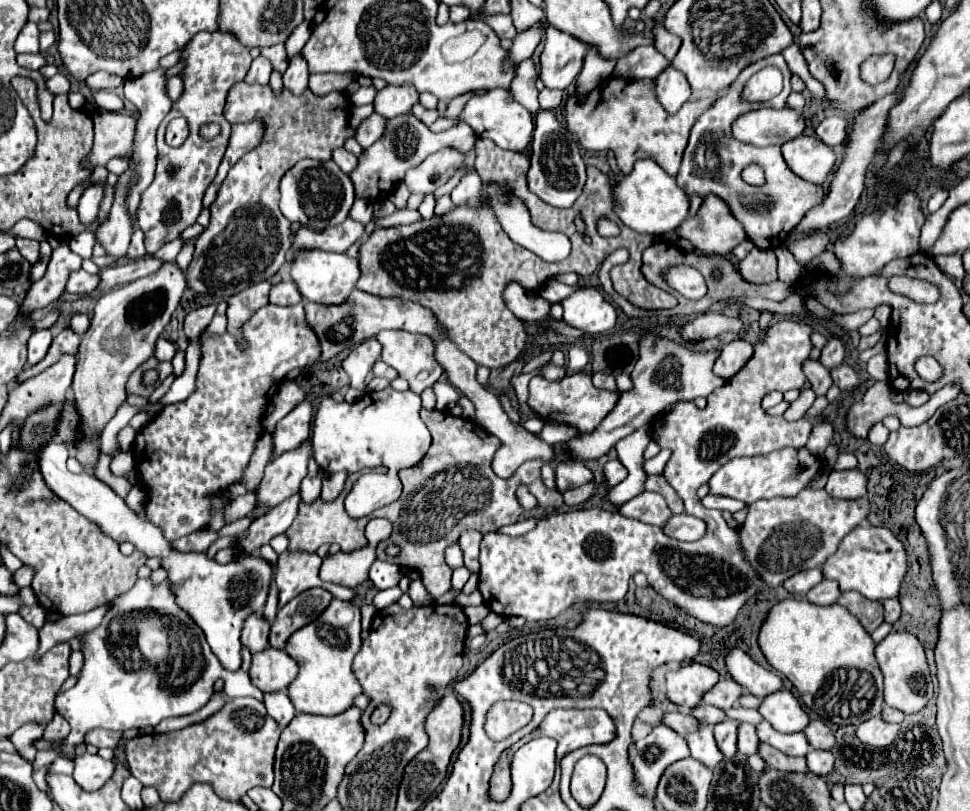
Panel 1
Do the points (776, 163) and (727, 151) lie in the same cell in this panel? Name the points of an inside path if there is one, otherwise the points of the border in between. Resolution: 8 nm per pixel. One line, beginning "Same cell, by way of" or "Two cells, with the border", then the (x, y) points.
Same cell, by way of (752, 154)

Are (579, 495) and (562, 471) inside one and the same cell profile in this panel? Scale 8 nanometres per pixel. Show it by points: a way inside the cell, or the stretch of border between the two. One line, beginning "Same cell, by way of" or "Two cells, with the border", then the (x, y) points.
Two cells, with the border (563, 494), (566, 491), (569, 491), (570, 489), (581, 487), (582, 485), (591, 482)

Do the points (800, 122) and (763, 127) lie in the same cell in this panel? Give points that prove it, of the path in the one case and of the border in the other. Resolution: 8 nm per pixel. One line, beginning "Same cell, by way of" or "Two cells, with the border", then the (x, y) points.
Same cell, by way of (791, 125)

